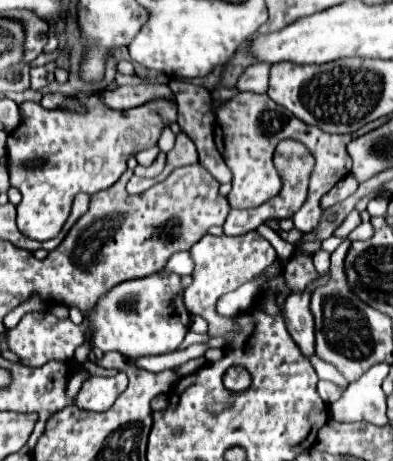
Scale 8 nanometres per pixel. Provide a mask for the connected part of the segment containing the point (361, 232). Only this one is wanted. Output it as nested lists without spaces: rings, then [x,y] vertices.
[[[362,222],[358,228],[352,230],[352,234],[349,234],[348,240],[354,242],[354,240],[368,240],[370,236],[374,234],[374,228],[370,222]]]

